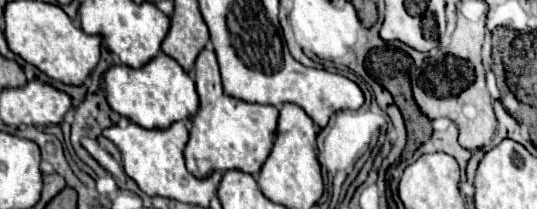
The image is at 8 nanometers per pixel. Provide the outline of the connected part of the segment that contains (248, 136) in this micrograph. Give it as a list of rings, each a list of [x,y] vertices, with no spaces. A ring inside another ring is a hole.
[[[204,49],[194,65],[194,79],[196,89],[200,95],[200,109],[192,117],[194,127],[190,129],[190,141],[184,149],[186,167],[188,171],[198,177],[206,179],[212,171],[230,171],[238,169],[250,175],[256,175],[264,161],[268,159],[274,141],[276,141],[276,123],[278,123],[278,109],[272,105],[258,105],[258,103],[244,103],[240,99],[228,97],[224,93],[220,81],[218,61],[212,49]],[[204,159],[210,163],[210,169],[198,169],[198,161]]]

